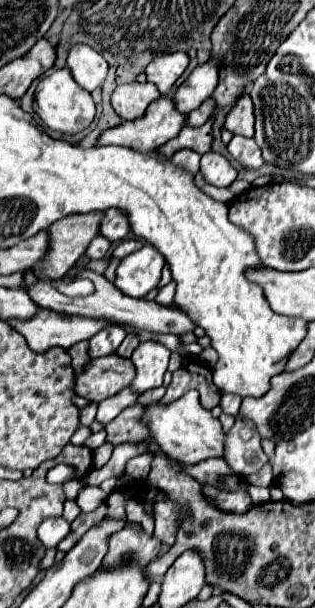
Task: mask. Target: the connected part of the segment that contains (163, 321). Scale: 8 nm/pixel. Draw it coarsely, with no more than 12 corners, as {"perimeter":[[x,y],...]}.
{"perimeter":[[84,270],[96,292],[68,298],[54,280],[24,288],[40,308],[186,334],[196,322],[178,304],[132,298]]}

